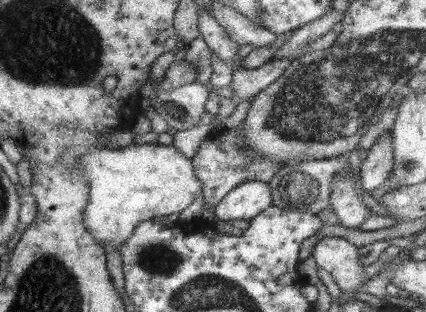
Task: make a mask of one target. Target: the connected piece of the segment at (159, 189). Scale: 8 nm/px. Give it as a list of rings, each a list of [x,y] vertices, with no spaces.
[[[134,143],[121,150],[110,150],[107,147],[94,149],[94,151],[90,151],[88,155],[82,155],[82,157],[79,159],[79,162],[75,162],[75,164],[73,164],[71,167],[73,170],[78,171],[81,175],[86,177],[90,187],[88,205],[86,205],[86,209],[84,209],[84,219],[82,219],[84,220],[84,227],[88,227],[89,233],[93,236],[93,239],[103,242],[105,248],[107,246],[116,246],[116,248],[119,250],[119,248],[123,246],[124,241],[132,234],[133,228],[138,226],[140,222],[151,219],[155,220],[160,216],[168,217],[171,214],[182,213],[184,210],[186,210],[186,208],[194,203],[194,200],[196,200],[197,196],[203,194],[203,184],[200,182],[200,180],[198,180],[198,177],[196,176],[196,171],[194,170],[192,161],[186,158],[182,152],[178,151],[174,145],[161,146],[159,144],[143,144],[140,146]]]

